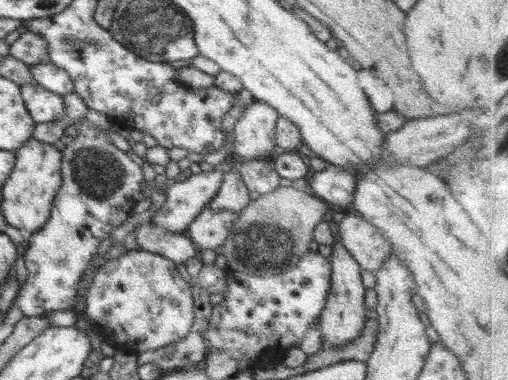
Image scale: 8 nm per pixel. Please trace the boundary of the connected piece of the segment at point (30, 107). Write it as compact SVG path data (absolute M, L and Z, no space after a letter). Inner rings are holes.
M37 83L23 84L19 86L21 96L23 96L25 107L37 123L51 123L64 116L65 102L63 96L51 93Z

